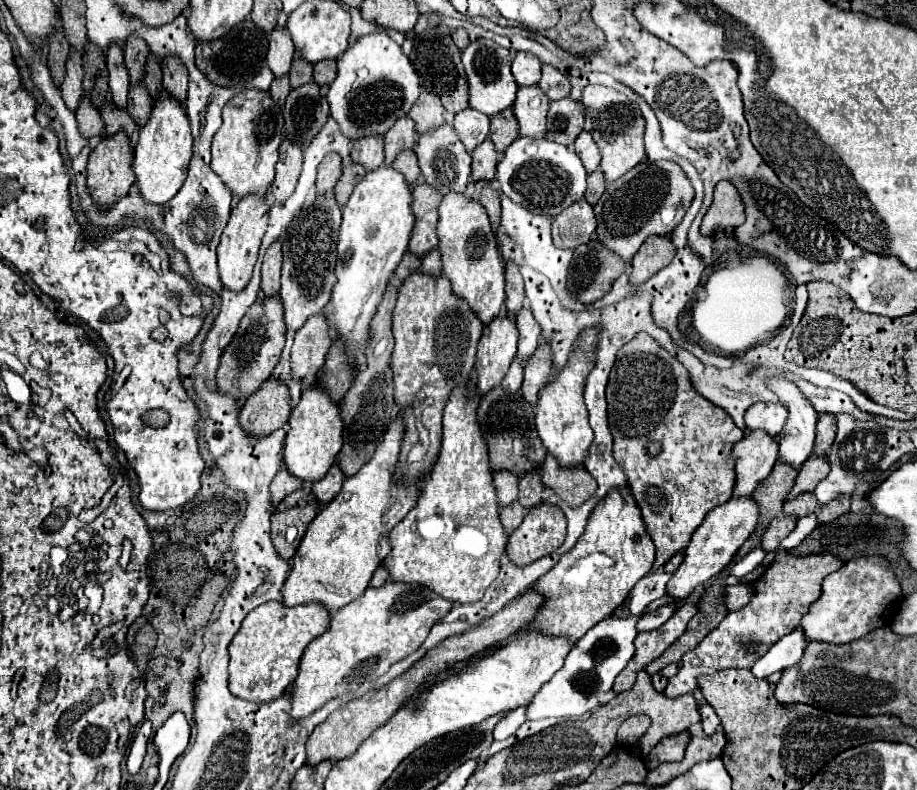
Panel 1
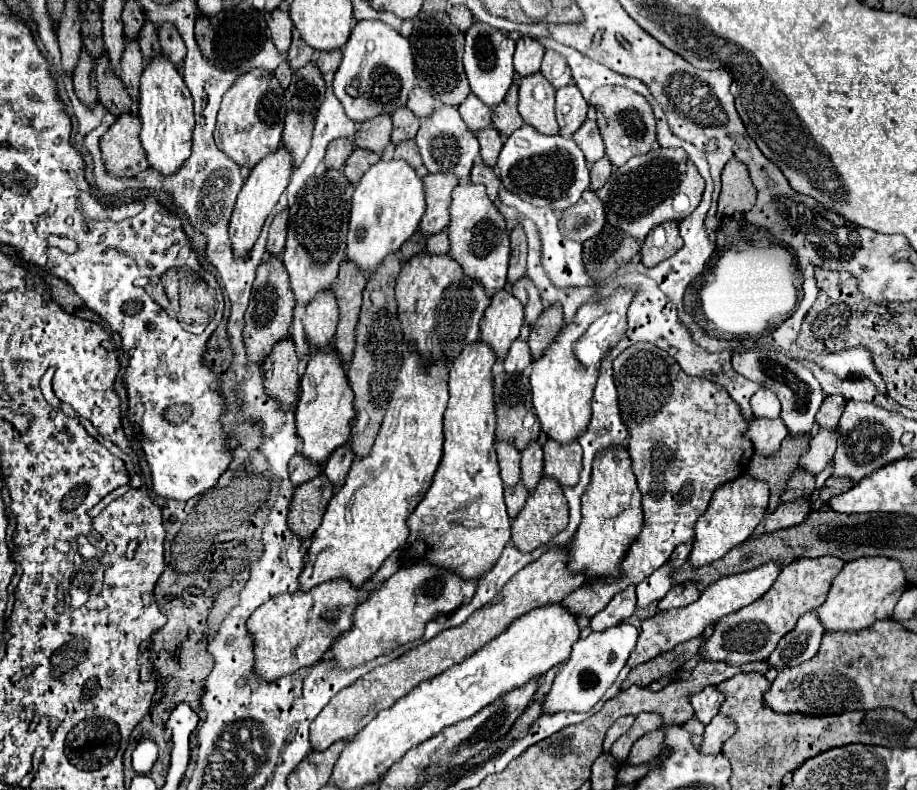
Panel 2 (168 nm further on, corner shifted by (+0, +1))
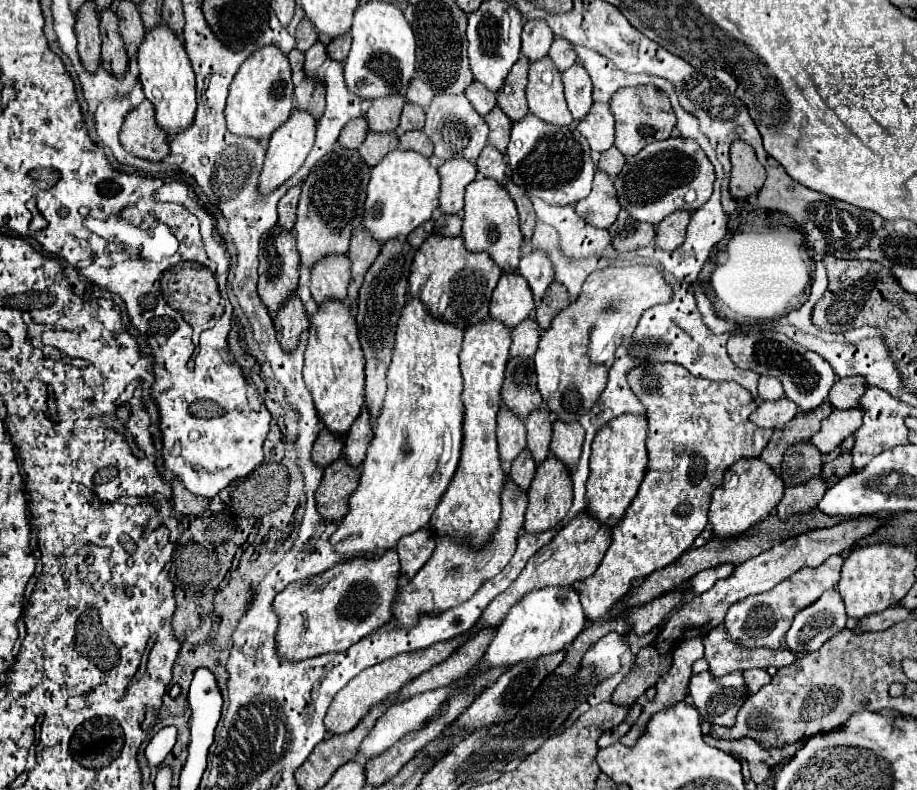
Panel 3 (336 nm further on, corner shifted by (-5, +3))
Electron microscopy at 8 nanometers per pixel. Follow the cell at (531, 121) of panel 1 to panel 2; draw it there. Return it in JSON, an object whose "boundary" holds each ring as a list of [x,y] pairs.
{"boundary":[[[542,72],[530,74],[520,82],[518,112],[526,124],[534,126],[542,134],[558,134],[558,122],[554,114],[554,92],[554,86],[542,76]]]}

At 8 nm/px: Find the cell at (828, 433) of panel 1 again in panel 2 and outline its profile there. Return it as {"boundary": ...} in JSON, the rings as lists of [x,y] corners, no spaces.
{"boundary":[[[834,394],[834,396],[826,396],[818,414],[816,414],[816,422],[820,428],[836,428],[838,426],[838,420],[844,412],[844,404],[846,404],[846,398],[840,396],[840,394]]]}

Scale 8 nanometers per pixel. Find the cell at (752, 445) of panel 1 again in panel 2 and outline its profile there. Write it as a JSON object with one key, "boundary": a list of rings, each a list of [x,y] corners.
{"boundary":[[[754,418],[746,430],[746,436],[754,442],[756,452],[772,454],[780,448],[780,442],[786,438],[788,428],[782,418]]]}

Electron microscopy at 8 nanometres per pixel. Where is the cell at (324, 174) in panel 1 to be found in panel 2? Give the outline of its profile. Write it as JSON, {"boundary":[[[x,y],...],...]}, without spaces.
{"boundary":[[[338,138],[332,140],[332,144],[328,144],[328,152],[326,152],[326,168],[342,168],[344,162],[348,160],[348,156],[354,150],[354,142],[348,138]]]}

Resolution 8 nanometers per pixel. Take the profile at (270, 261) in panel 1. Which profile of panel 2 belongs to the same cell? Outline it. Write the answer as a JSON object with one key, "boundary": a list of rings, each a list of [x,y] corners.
{"boundary":[[[282,210],[274,216],[272,224],[270,224],[270,234],[268,234],[268,244],[266,250],[274,256],[278,256],[284,250],[284,242],[286,242],[286,222],[288,222],[288,210]]]}

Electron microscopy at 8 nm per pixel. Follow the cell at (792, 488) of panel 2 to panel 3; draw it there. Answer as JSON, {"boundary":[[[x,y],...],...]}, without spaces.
{"boundary":[[[801,442],[797,446],[787,448],[781,464],[781,478],[787,486],[799,486],[801,482],[809,482],[821,474],[821,454],[811,442]]]}

